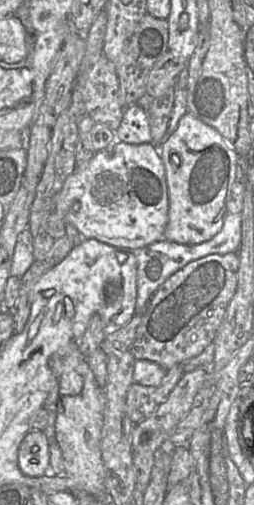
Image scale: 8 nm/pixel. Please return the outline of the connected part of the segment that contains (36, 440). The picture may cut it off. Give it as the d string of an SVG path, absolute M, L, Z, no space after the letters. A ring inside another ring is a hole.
M30 430L18 450L19 469L28 477L43 476L50 461L49 441L44 432Z

